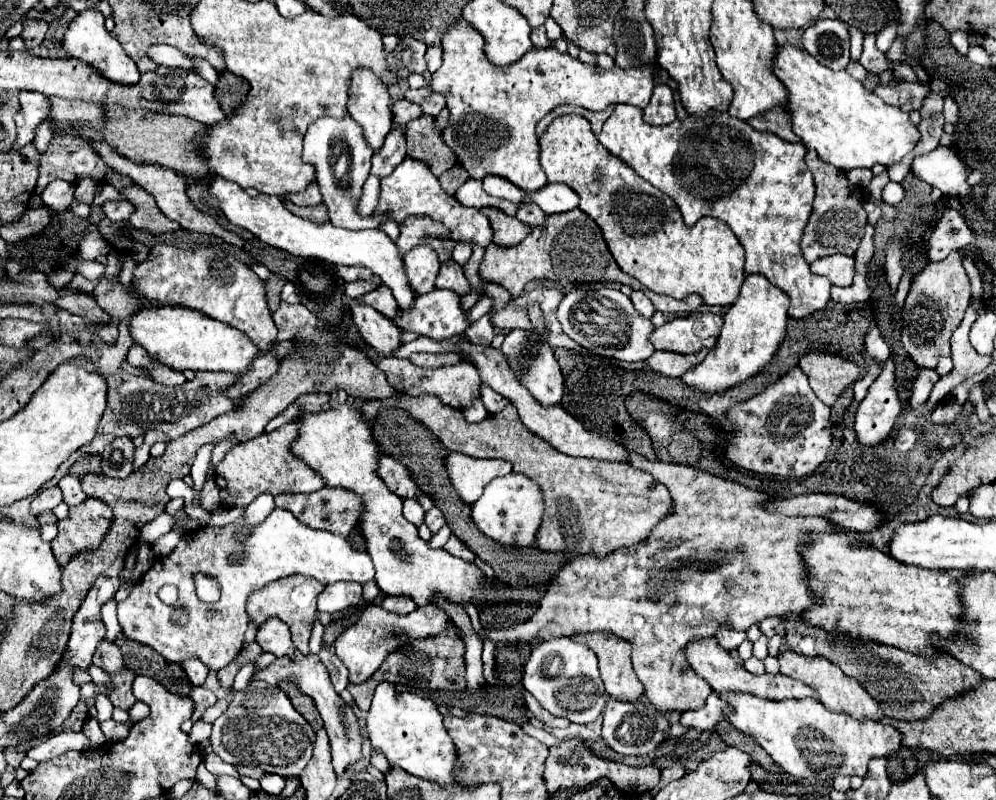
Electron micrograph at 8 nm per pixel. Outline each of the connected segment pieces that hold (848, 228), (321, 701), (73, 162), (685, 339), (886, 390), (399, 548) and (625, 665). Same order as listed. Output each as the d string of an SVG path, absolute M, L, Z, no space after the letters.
M807 151L805 163L807 163L809 171L813 173L815 185L817 185L813 213L811 213L811 219L809 219L805 233L803 233L803 239L801 239L801 249L803 249L805 261L813 263L819 257L835 255L835 253L855 255L855 251L865 235L865 225L867 225L867 213L863 209L865 199L863 199L861 189L859 191L853 189L847 181L847 175L843 171L839 171L837 167L823 163L815 155L815 151Z
M297 651L295 659L283 659L283 657L279 657L265 671L255 673L255 679L263 679L269 685L277 685L279 681L293 679L299 685L299 689L315 701L315 707L321 713L323 727L325 727L325 731L329 735L329 741L331 741L333 767L335 767L337 775L341 775L347 765L351 765L351 763L355 763L355 761L359 761L363 757L361 755L363 735L361 735L361 727L357 723L357 717L353 715L353 709L349 705L345 705L345 701L335 693L335 689L331 685L331 679L329 679L329 673L323 667L319 655L311 655L311 653L309 655L299 655L299 651Z
M51 139L49 149L41 155L41 167L39 167L39 179L37 179L37 187L35 193L43 193L43 189L53 181L53 179L63 179L67 183L79 183L81 179L91 177L97 183L109 183L115 189L125 189L129 185L133 185L131 177L125 177L117 171L113 171L111 167L105 165L105 161L99 157L99 153L91 147L91 143L83 143L83 139Z
M697 311L689 317L673 319L657 327L651 335L651 343L663 351L675 351L691 355L699 349L713 349L721 333L723 319L711 311Z
M889 357L881 375L871 383L865 399L855 413L855 435L863 445L885 441L901 413L901 403L895 389L895 365Z
M337 405L333 409L321 411L319 413L305 413L299 411L297 415L299 421L299 435L297 439L291 443L291 453L305 461L317 475L323 477L325 487L343 487L349 489L353 493L357 493L363 499L363 509L359 515L359 527L361 533L365 537L365 551L369 553L369 557L373 559L373 567L375 567L375 583L377 587L385 593L385 595L411 595L415 599L417 605L427 605L429 597L433 591L441 591L445 593L453 603L475 603L475 605L483 605L483 603L491 603L491 595L497 593L497 589L493 589L485 577L483 571L479 571L479 567L453 557L451 553L447 553L445 549L431 549L419 535L417 535L417 527L413 523L407 523L407 519L403 519L403 499L395 497L395 493L391 493L387 489L387 485L383 483L383 479L377 475L377 465L379 465L379 445L373 439L371 427L365 421L361 409L357 409L355 405Z
M603 631L579 633L571 639L585 643L591 651L595 651L601 679L609 695L619 701L635 701L643 695L643 685L631 665L631 645L625 639Z

